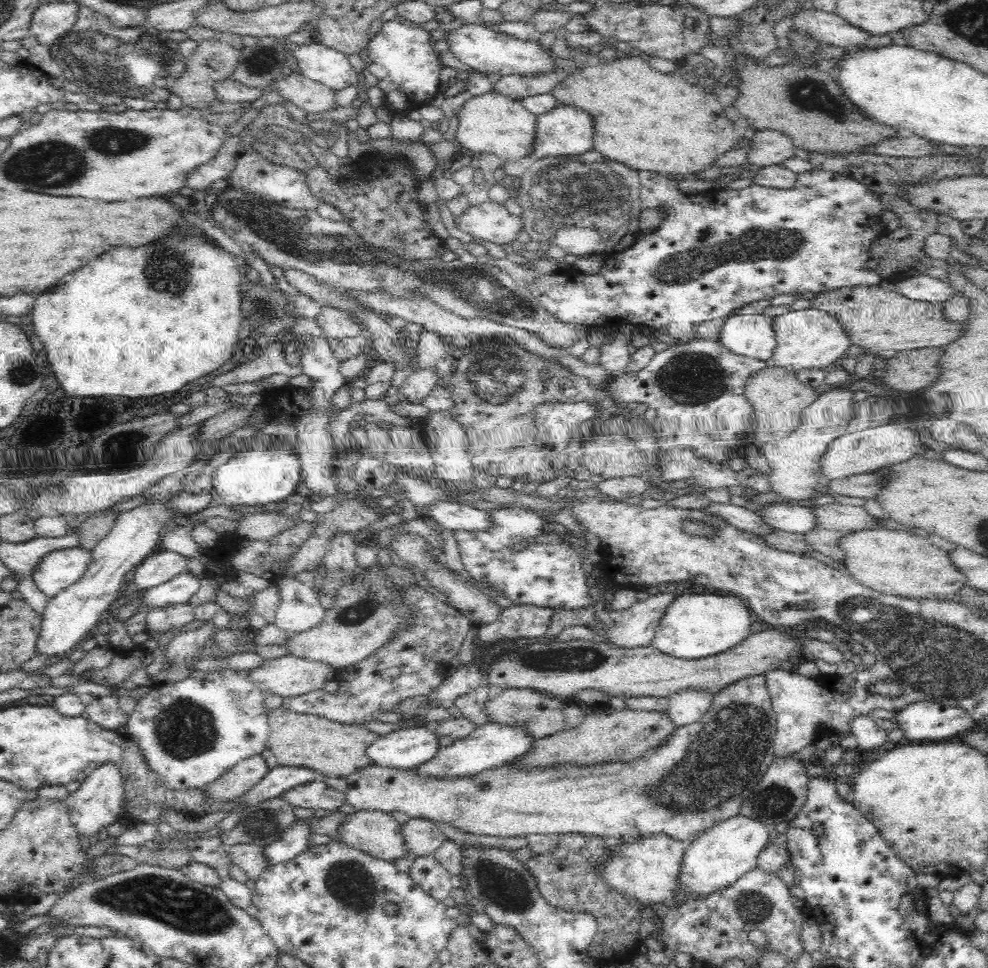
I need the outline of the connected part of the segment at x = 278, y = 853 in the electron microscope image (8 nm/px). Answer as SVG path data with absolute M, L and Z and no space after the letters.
M299 820L292 826L288 826L282 836L276 842L272 842L264 848L263 853L267 860L267 866L290 862L303 850L308 848L308 838L311 834L309 820Z

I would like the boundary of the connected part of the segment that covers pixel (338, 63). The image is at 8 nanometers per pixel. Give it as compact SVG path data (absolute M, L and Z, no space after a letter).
M313 42L297 46L292 54L301 75L332 90L339 91L358 83L358 74L351 68L347 54L339 53L329 46Z

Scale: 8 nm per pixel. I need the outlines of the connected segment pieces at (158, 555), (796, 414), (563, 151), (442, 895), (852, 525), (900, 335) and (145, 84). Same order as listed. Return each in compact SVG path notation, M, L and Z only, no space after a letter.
M155 551L132 571L133 577L129 579L132 582L133 592L158 586L184 573L187 570L188 561L186 556L177 552Z
M775 365L761 368L757 373L751 374L746 379L744 395L752 405L757 420L755 440L773 443L785 439L802 424L802 409L814 402L820 394L821 389L815 391L810 385L800 383L794 369Z
M577 106L554 107L548 112L539 114L536 117L536 126L534 129L534 146L530 152L530 158L547 158L550 156L571 156L582 155L588 150L592 150L592 117Z
M433 856L412 859L408 874L432 898L443 901L450 896L453 888L450 884L451 874L446 872Z
M830 503L813 507L812 511L817 518L817 525L808 532L805 532L803 534L803 539L806 541L809 548L813 548L816 552L820 552L820 554L824 554L841 562L844 558L844 553L839 546L841 538L859 530L882 527L878 526L876 522L880 522L881 519L884 519L884 517L880 519L872 517L872 515L869 515L862 506L846 506L845 504Z
M854 286L820 293L809 300L811 307L833 313L849 336L851 344L875 355L885 350L914 350L946 346L962 334L965 323L950 322L940 302L910 300L895 291L877 286Z
M79 7L74 26L54 39L49 45L51 57L60 64L67 64L73 72L74 82L90 99L100 105L115 105L125 97L143 98L152 102L166 101L170 91L154 85L157 76L171 77L173 70L168 66L174 51L167 44L174 44L170 33L150 27L148 24L137 27L114 26L103 14L88 7Z

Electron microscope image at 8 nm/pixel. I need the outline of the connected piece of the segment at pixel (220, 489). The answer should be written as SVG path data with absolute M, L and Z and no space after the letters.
M293 447L288 452L286 452L286 448L282 448L278 452L270 452L270 450L256 452L254 449L250 452L242 452L239 449L228 462L216 468L213 479L210 480L215 493L232 506L278 503L288 495L302 490L301 464L297 451L294 451Z

